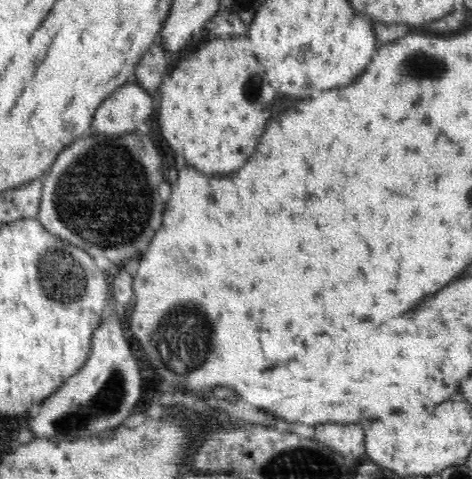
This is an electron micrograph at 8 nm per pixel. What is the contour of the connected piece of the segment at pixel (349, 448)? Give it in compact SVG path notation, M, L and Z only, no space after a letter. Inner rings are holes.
M318 424L314 440L330 447L342 456L365 454L364 428L360 424Z

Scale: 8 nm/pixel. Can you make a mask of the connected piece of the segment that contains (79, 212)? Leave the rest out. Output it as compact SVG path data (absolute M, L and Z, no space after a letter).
M126 132L119 136L104 136L103 134L88 133L84 138L76 139L68 147L63 148L57 159L52 163L46 176L42 179L43 190L37 219L40 224L54 237L69 242L72 246L81 248L87 252L96 262L107 267L119 267L130 258L137 258L144 251L146 244L150 244L150 236L158 230L158 224L162 224L162 208L166 208L166 200L162 200L158 192L158 182L162 178L162 160L158 150L154 148L154 142L148 136L138 136L136 132Z

